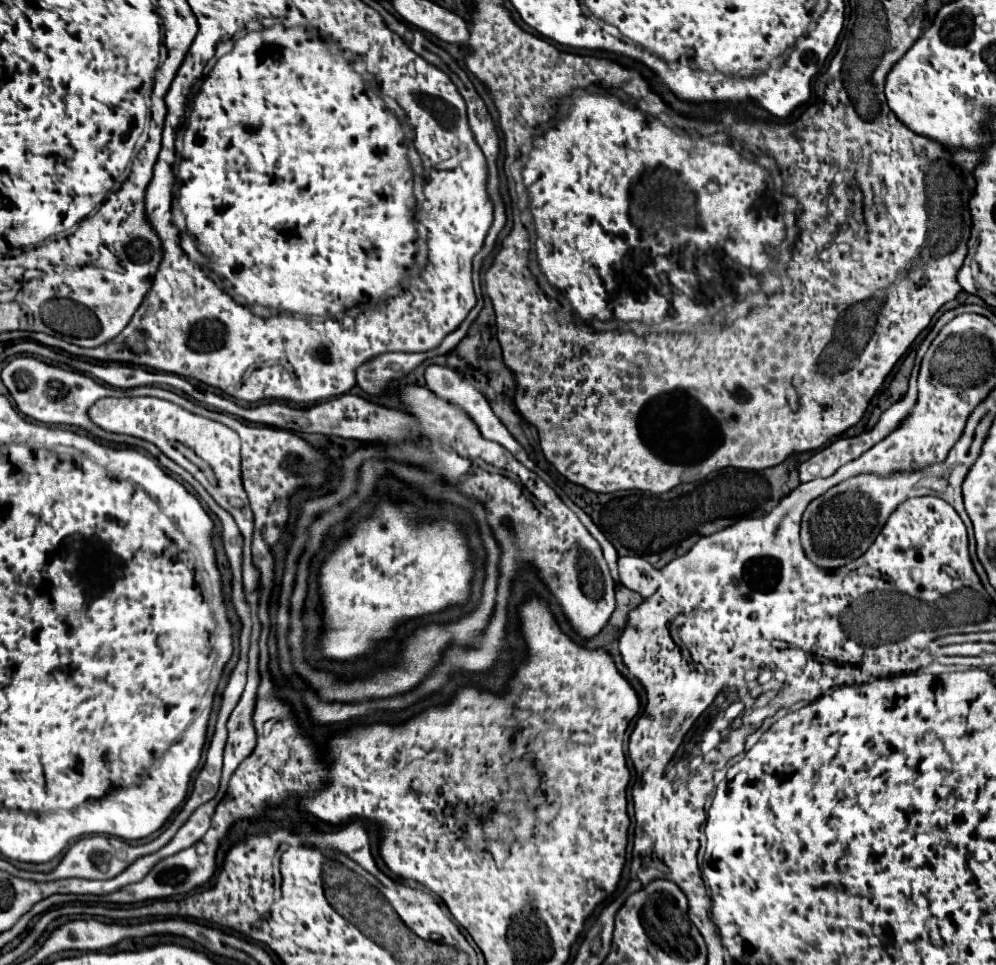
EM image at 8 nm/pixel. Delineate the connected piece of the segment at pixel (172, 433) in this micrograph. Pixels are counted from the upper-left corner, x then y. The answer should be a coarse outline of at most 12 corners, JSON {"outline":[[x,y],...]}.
{"outline":[[102,398],[106,432],[152,442],[234,516],[250,546],[240,438],[160,398]]}

